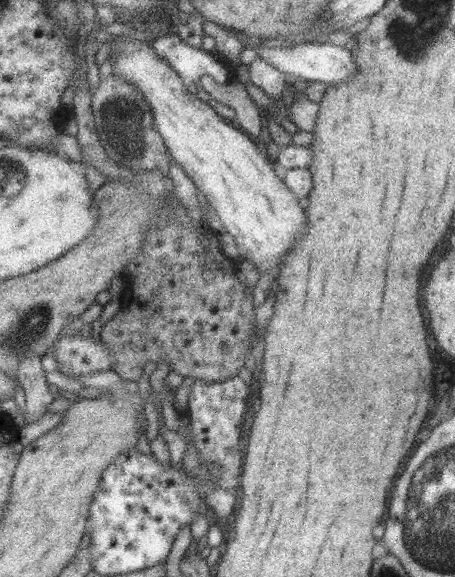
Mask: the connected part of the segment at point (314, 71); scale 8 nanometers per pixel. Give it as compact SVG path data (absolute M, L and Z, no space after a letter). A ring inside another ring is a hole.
M327 41L303 43L294 42L292 47L272 47L267 48L259 45L256 48L257 56L262 58L267 64L281 71L286 78L293 76L303 79L303 81L321 81L324 84L337 83L337 81L347 81L357 73L357 64L351 58L349 47L340 47Z

